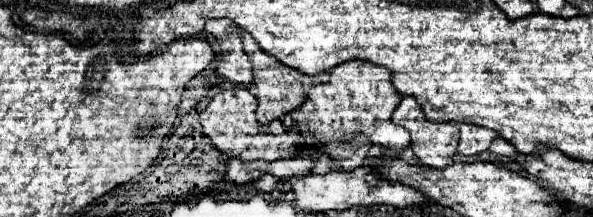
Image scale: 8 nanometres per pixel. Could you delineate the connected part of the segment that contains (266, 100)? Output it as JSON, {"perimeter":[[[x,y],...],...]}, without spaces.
{"perimeter":[[[243,32],[243,44],[245,44],[245,52],[247,52],[247,56],[249,56],[251,64],[253,64],[255,96],[259,100],[259,106],[257,106],[259,124],[271,124],[273,120],[279,120],[287,112],[293,112],[295,108],[299,108],[299,104],[303,104],[303,100],[307,100],[307,92],[309,92],[311,86],[323,84],[323,82],[329,80],[329,74],[307,76],[303,72],[297,72],[295,68],[289,68],[289,66],[281,64],[279,60],[271,58],[269,54],[265,54],[247,32]]]}

